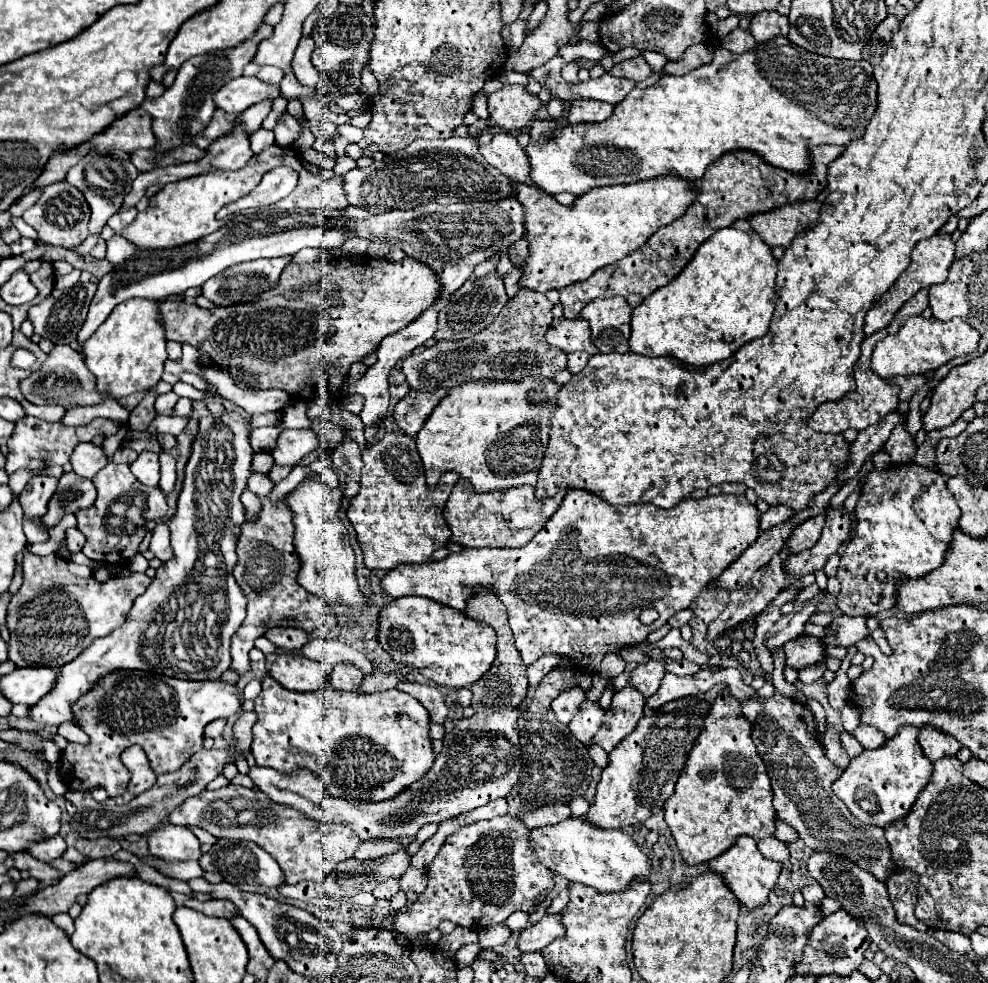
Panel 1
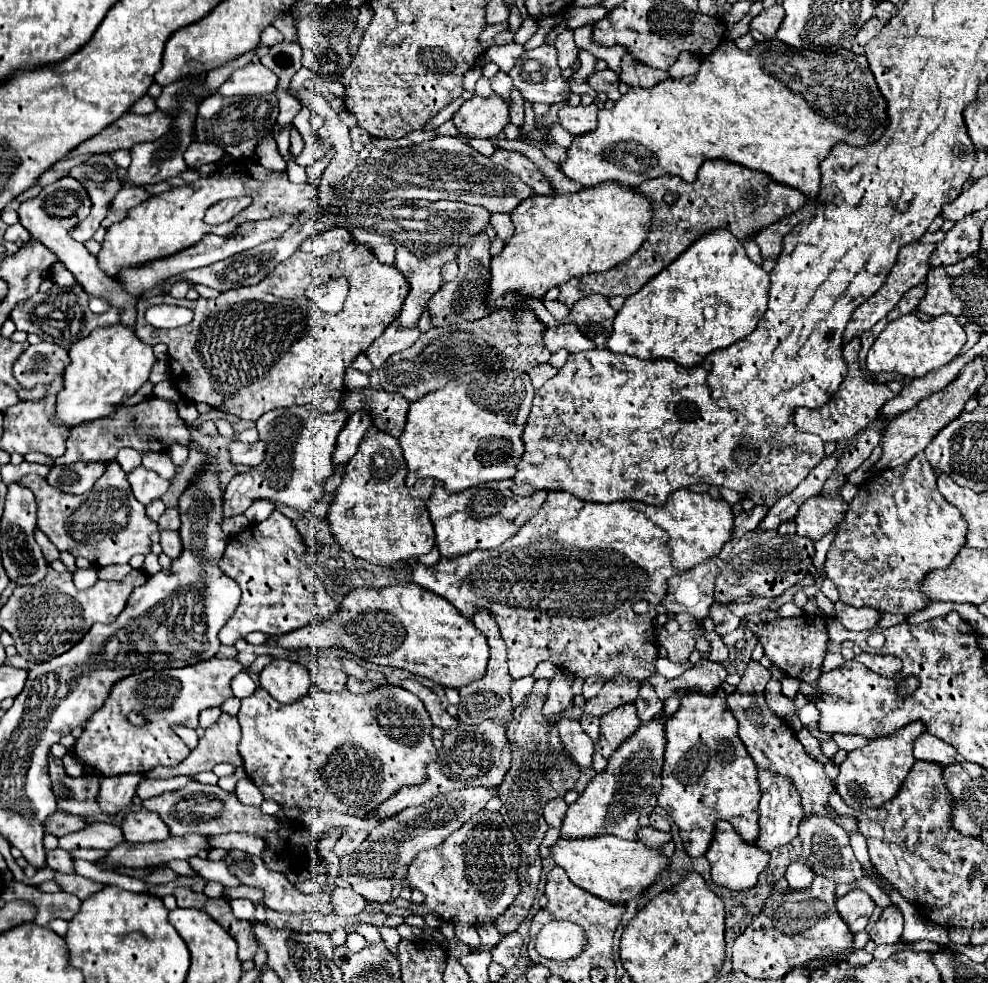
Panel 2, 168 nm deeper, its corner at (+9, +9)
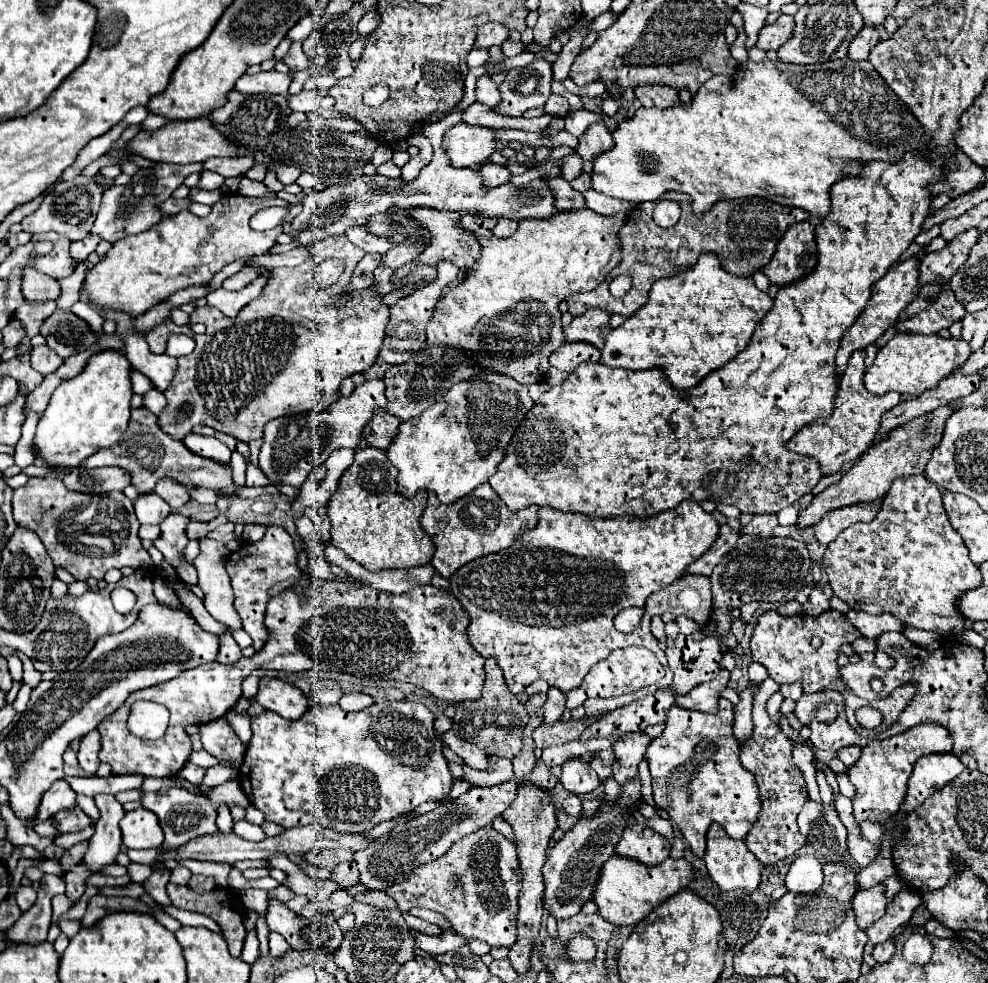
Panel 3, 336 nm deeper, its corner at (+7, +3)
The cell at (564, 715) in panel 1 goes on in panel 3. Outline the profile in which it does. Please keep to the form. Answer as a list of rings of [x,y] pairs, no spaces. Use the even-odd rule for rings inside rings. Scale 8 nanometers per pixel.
[[[551,687],[549,693],[547,693],[547,701],[543,705],[543,713],[545,713],[543,721],[545,723],[555,723],[555,721],[561,719],[563,711],[565,711],[565,693],[561,689]]]

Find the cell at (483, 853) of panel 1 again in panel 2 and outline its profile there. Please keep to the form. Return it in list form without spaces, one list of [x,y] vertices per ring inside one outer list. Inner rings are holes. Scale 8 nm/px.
[[[487,809],[473,815],[459,831],[451,833],[439,847],[421,851],[415,861],[407,869],[407,877],[403,881],[403,887],[407,889],[419,889],[425,895],[425,905],[415,907],[417,913],[433,911],[443,921],[449,923],[471,923],[471,925],[485,925],[495,923],[495,919],[513,903],[513,899],[519,893],[519,879],[517,879],[517,867],[519,867],[519,845],[515,843],[507,823],[499,813],[491,813]]]

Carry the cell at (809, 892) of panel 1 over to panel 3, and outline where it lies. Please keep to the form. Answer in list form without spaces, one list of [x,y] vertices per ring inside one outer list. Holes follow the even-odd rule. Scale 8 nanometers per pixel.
[[[799,855],[785,877],[785,887],[793,893],[815,893],[823,885],[821,863],[813,855]]]

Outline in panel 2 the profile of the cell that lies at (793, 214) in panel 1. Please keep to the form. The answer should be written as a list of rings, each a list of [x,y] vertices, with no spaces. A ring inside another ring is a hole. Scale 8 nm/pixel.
[[[789,215],[787,219],[781,219],[779,223],[773,223],[771,227],[759,231],[753,239],[755,243],[761,247],[761,255],[763,259],[777,259],[779,251],[783,247],[783,237],[799,223],[799,219],[795,215]]]

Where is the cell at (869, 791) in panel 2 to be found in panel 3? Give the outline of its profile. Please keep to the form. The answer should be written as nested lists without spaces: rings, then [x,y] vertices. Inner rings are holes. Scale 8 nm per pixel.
[[[915,725],[913,729],[899,733],[895,737],[883,741],[871,741],[863,747],[859,761],[849,767],[849,779],[855,787],[853,797],[853,815],[857,823],[861,821],[887,821],[895,815],[905,799],[909,775],[919,757],[929,753],[951,753],[953,741],[949,741],[949,731],[941,729],[941,725]]]

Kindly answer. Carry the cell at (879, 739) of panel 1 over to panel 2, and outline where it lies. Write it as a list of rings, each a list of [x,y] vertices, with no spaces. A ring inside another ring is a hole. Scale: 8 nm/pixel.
[[[843,733],[833,735],[833,741],[835,741],[843,751],[851,751],[853,747],[863,747],[863,745],[867,743],[867,739],[861,737],[861,735],[843,735]]]

